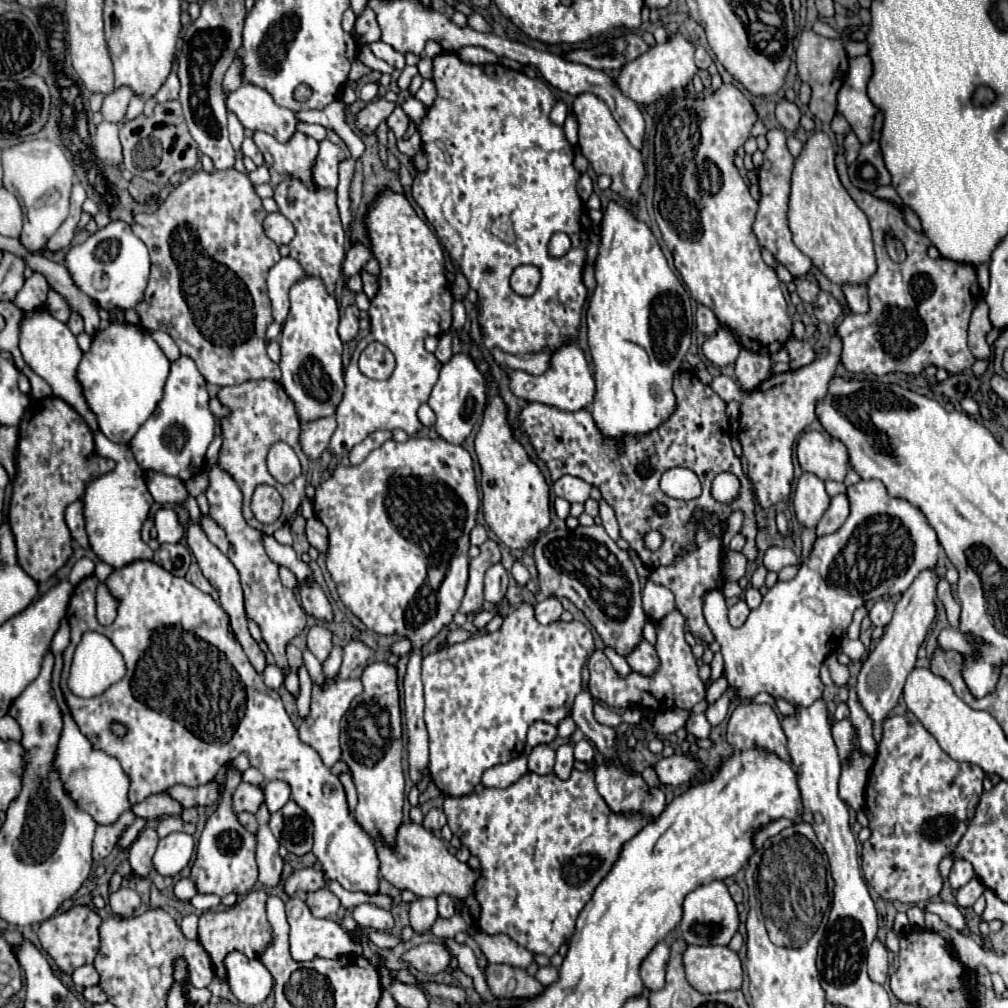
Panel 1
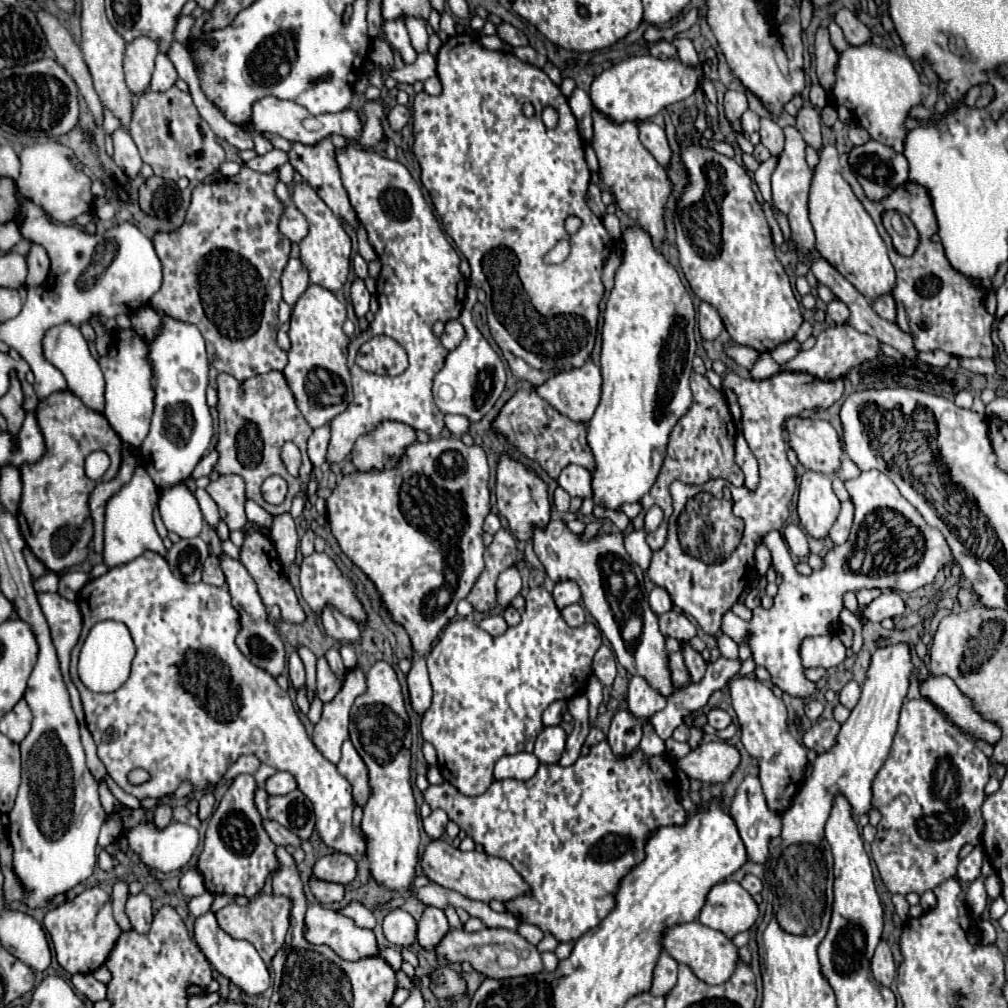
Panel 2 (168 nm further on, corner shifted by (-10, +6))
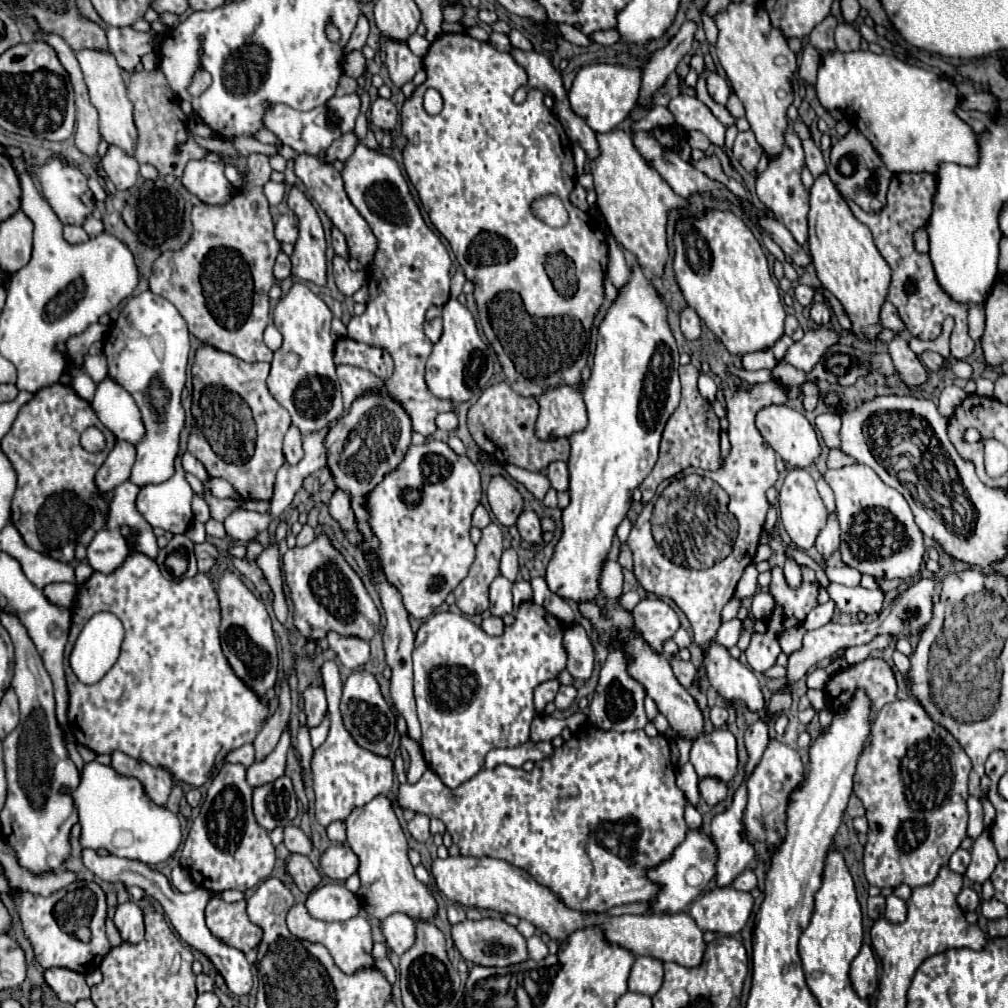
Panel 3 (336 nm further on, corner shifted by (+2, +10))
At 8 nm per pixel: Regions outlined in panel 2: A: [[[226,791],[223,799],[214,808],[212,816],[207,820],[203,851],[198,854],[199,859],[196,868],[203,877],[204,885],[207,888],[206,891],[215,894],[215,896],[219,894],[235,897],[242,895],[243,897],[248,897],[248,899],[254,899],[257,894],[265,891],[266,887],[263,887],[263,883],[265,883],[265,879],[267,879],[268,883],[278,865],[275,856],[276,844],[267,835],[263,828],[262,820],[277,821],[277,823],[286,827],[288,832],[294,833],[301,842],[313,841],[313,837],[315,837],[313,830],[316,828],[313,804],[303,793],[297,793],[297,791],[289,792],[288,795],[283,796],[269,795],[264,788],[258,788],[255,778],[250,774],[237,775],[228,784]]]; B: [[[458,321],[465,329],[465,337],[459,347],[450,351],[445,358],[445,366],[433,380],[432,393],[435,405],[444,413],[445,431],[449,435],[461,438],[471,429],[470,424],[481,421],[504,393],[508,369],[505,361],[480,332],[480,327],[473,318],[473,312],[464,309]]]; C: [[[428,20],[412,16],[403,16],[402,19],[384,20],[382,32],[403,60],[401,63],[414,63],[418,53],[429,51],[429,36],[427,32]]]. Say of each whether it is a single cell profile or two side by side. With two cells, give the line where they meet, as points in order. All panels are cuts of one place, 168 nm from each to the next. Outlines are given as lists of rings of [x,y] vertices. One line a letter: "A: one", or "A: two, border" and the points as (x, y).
A: two, border (258, 788), (253, 793), (253, 802), (262, 819)
B: two, border (444, 414), (462, 414), (470, 423)
C: two, border (402, 19), (410, 45), (417, 53)

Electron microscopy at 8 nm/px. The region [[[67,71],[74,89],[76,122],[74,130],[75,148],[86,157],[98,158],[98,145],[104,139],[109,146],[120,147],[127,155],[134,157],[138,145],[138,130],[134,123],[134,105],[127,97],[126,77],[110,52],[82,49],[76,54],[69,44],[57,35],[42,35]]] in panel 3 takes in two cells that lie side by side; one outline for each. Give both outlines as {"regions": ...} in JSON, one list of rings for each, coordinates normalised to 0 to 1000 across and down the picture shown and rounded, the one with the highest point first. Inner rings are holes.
{"regions":[[[[42,35],[53,50],[57,52],[59,61],[66,70],[73,88],[73,102],[75,107],[75,121],[73,129],[74,147],[85,156],[97,157],[97,144],[101,139],[97,126],[97,113],[90,103],[87,87],[76,62],[75,54],[70,50],[68,44],[57,35]]],[[[81,49],[75,53],[76,62],[79,64],[84,83],[87,87],[90,103],[97,113],[97,126],[101,138],[108,145],[119,146],[126,154],[133,156],[137,144],[137,129],[133,122],[133,104],[126,96],[125,76],[118,66],[113,55],[109,52]]]]}

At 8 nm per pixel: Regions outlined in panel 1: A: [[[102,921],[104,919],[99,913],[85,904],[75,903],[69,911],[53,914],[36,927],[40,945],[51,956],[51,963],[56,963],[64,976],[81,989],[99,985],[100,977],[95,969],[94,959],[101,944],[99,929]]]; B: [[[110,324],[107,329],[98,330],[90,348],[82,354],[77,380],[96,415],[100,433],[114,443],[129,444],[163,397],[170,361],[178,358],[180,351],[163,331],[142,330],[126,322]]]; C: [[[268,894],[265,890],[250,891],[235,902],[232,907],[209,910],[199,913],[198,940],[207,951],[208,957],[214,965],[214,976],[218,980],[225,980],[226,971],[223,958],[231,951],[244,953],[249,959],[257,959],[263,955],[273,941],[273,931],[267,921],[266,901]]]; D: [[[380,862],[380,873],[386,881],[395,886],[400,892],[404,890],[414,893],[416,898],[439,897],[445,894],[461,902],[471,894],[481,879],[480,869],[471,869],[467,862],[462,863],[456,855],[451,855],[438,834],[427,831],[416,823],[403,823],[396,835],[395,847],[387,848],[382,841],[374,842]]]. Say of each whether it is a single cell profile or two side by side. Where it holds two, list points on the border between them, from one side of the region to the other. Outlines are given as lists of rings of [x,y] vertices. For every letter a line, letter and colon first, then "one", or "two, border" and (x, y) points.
A: two, border (93, 964), (88, 963), (79, 966), (70, 977)
B: two, border (145, 330), (157, 345), (170, 360)
C: one
D: one

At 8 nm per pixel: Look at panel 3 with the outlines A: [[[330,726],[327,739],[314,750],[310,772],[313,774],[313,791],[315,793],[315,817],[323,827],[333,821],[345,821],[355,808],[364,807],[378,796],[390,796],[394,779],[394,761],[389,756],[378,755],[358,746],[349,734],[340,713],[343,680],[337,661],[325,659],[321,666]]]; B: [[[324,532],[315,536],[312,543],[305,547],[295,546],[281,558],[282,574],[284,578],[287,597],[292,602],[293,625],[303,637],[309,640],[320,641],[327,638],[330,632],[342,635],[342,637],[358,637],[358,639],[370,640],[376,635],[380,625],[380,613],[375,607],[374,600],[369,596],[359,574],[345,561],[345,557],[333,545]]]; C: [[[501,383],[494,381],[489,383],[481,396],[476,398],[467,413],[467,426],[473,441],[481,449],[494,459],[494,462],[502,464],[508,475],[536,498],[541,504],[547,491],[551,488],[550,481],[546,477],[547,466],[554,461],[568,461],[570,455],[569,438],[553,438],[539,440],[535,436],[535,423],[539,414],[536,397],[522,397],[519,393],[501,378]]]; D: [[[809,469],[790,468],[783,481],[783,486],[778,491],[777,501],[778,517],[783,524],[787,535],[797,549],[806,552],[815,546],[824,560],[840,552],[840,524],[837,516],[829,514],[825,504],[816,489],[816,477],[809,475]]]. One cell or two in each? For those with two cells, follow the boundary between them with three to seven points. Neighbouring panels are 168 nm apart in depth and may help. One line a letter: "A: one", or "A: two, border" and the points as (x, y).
A: one
B: one
C: two, border (504, 466), (507, 463), (511, 463), (527, 470), (544, 472)
D: two, border (829, 514), (824, 526), (814, 540), (814, 545)

